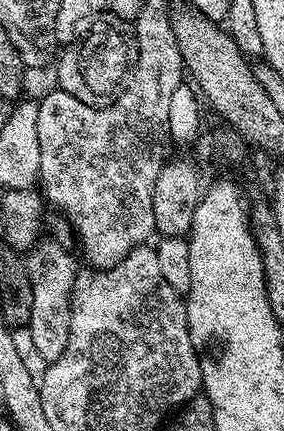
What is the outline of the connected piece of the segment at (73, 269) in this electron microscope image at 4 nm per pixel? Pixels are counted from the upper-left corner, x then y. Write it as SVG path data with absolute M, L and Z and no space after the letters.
M38 240L28 250L25 266L31 275L31 319L27 326L29 341L45 363L59 359L67 351L73 310L73 286L79 276L77 261L57 241Z

